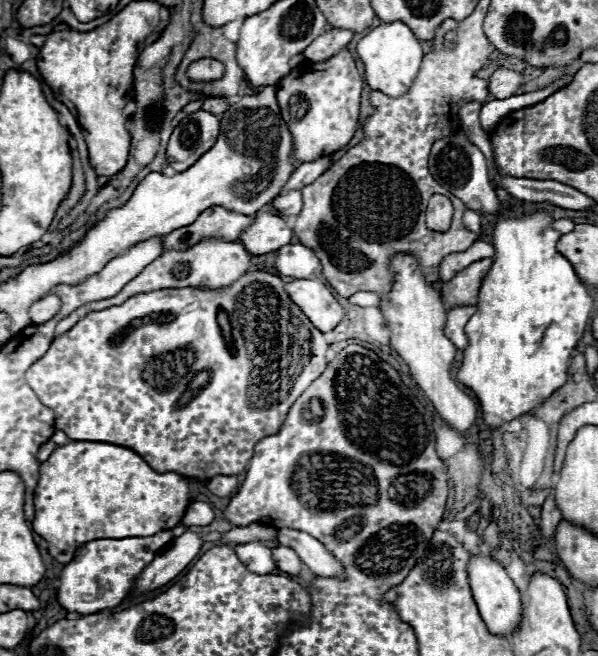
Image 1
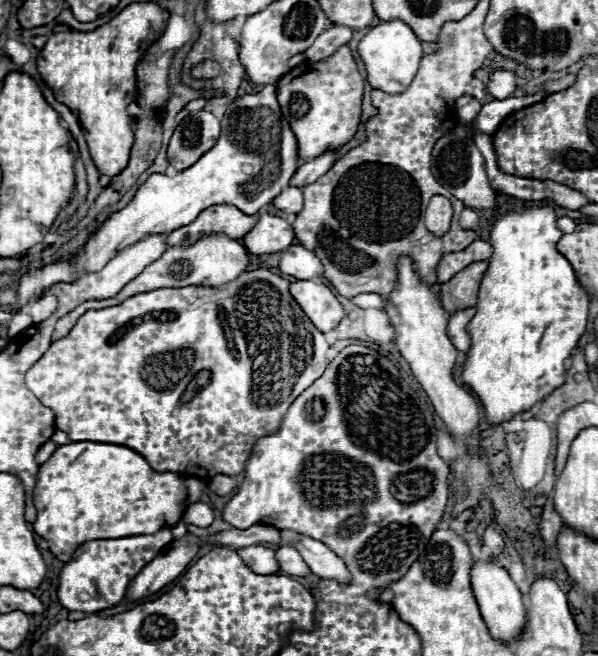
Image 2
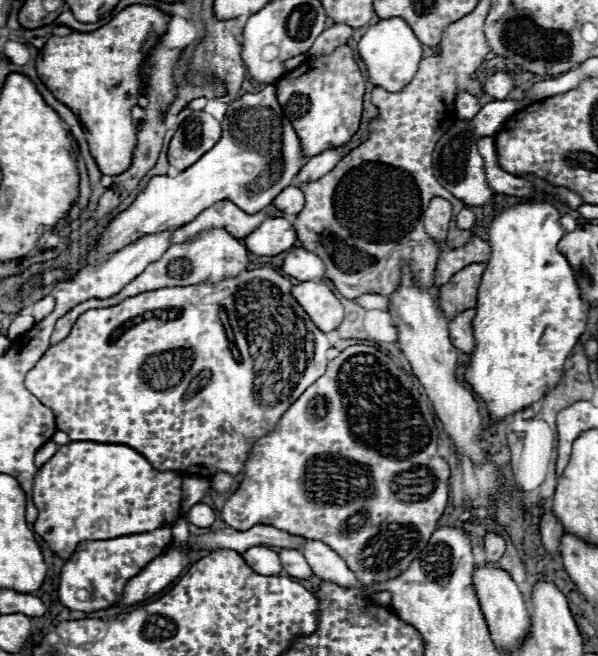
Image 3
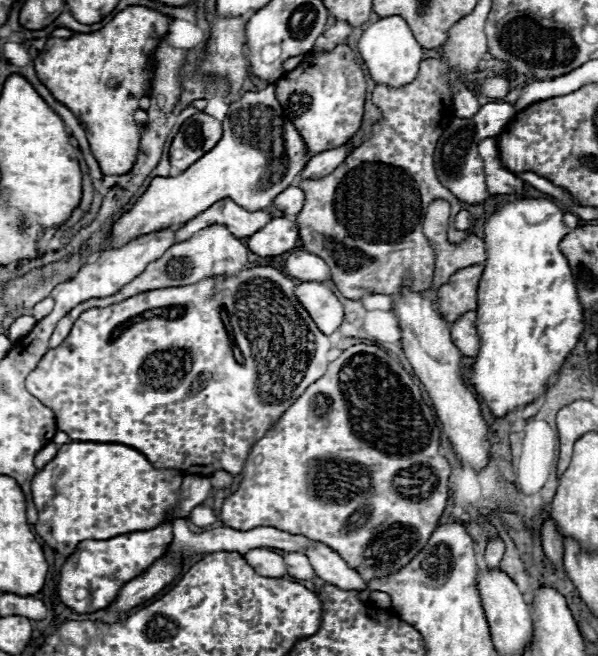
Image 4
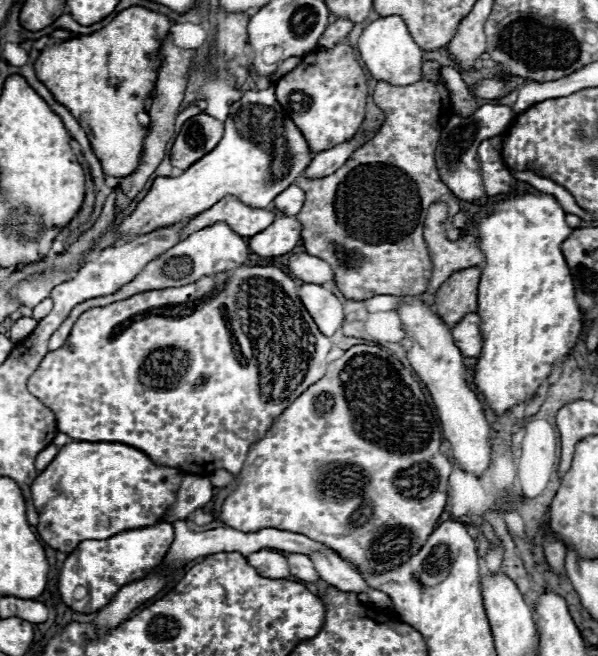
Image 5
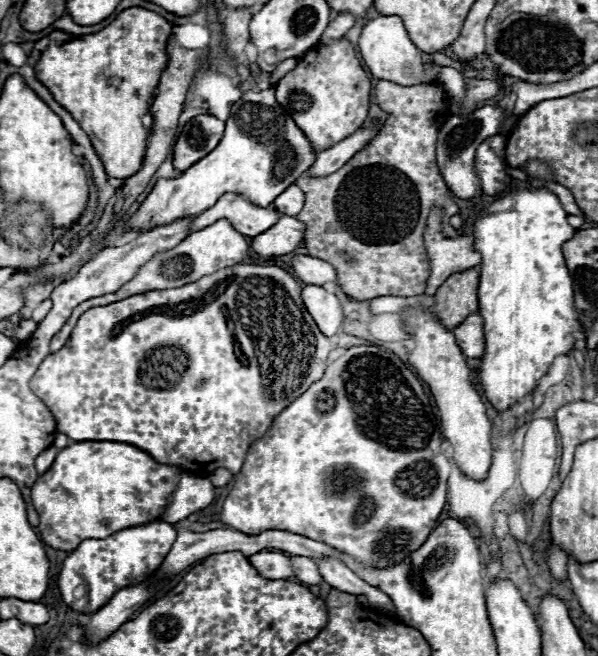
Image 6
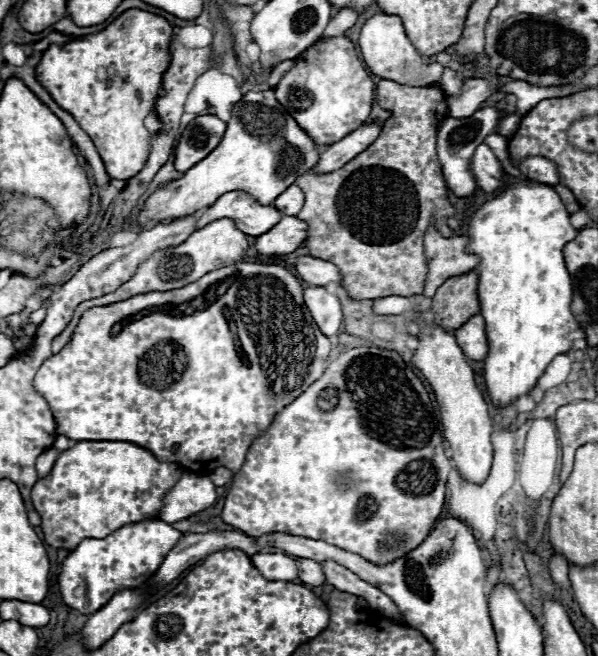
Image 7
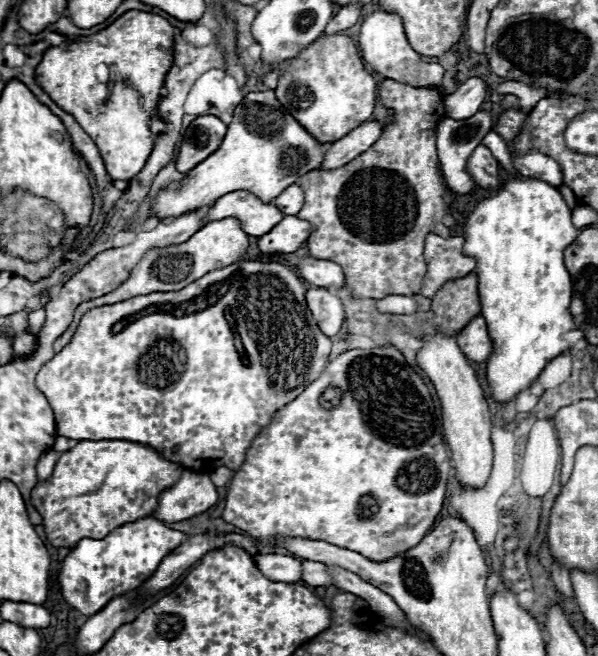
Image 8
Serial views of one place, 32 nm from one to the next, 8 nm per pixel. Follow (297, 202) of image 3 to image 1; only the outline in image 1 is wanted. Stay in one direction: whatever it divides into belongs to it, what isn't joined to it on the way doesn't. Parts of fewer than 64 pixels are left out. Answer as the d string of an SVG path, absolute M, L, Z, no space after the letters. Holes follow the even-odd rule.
M292 190L292 192L286 192L286 194L280 194L272 200L274 208L278 212L282 212L284 216L296 216L302 208L302 196L300 196L300 190Z

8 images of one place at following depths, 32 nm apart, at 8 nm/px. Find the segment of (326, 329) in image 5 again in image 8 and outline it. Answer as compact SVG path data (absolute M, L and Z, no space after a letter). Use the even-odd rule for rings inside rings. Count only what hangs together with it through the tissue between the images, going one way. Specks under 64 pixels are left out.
M308 288L306 304L314 320L318 322L320 330L326 336L336 336L340 332L344 314L342 314L342 302L338 296L330 294L326 288Z

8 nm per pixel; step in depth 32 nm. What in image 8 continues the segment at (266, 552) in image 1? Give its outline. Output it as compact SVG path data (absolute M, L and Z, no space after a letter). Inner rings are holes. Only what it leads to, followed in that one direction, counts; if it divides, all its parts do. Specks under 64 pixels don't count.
M256 554L254 556L256 566L260 568L260 572L264 572L264 576L268 576L270 580L280 580L286 584L296 584L302 582L302 568L300 568L300 560L294 556L286 556L286 554Z

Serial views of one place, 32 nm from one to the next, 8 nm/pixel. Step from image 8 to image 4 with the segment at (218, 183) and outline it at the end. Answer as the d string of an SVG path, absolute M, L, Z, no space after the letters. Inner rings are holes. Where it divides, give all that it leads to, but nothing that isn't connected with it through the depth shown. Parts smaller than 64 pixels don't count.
M274 84L260 92L246 92L240 100L232 102L222 128L224 134L220 142L188 170L174 178L152 178L136 204L112 224L108 242L102 250L120 248L120 244L128 244L128 240L136 240L136 236L144 236L144 232L156 232L156 228L182 226L224 196L236 200L236 204L250 212L256 212L256 208L268 208L310 160L292 122L276 110Z

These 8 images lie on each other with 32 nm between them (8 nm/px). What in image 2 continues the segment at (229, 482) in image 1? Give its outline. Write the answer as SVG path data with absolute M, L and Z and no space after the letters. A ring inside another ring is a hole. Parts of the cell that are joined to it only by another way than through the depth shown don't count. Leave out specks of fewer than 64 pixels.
M216 474L214 478L210 478L208 488L218 496L226 496L236 488L236 478L234 476L226 476L226 474Z

